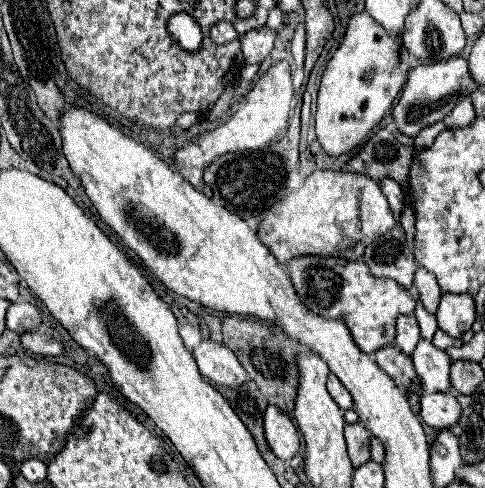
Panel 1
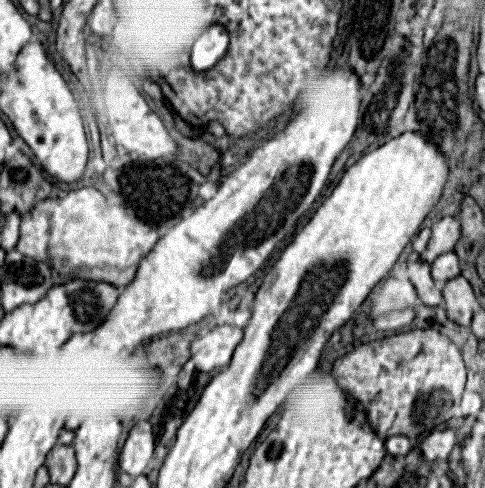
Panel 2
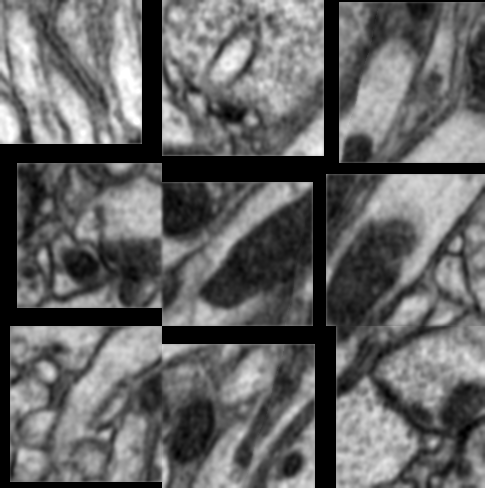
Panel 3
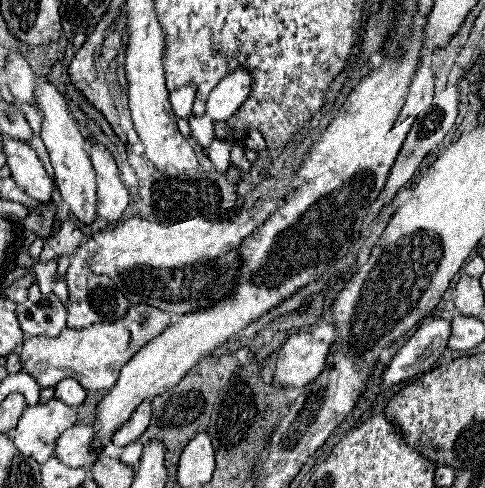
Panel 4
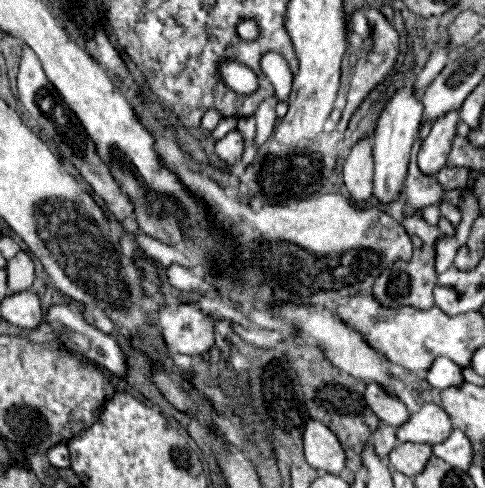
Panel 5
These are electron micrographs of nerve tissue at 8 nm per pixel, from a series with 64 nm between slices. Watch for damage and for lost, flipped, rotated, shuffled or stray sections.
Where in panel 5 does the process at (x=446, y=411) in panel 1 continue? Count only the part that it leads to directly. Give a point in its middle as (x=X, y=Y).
(x=430, y=425)

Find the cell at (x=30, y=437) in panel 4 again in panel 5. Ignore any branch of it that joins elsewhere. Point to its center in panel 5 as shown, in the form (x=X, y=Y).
(x=477, y=411)

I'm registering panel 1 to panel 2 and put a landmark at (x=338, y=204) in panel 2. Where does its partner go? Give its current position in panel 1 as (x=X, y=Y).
(x=81, y=224)

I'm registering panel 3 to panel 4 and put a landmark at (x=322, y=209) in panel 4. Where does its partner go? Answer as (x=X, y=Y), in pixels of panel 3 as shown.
(x=280, y=222)

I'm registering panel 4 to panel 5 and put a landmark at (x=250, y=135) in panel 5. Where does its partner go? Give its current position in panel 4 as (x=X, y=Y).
(x=218, y=156)

